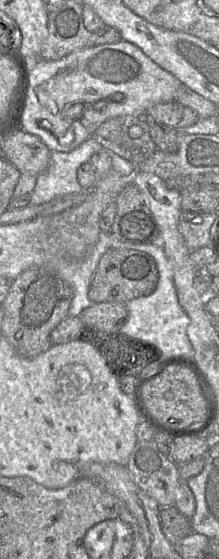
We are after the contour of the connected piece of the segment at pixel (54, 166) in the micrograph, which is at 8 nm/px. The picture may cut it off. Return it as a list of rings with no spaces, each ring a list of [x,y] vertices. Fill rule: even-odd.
[[[91,137],[70,152],[51,152],[48,167],[37,175],[30,205],[40,205],[58,196],[81,193],[84,189],[77,180],[77,170],[101,150],[104,147]]]

